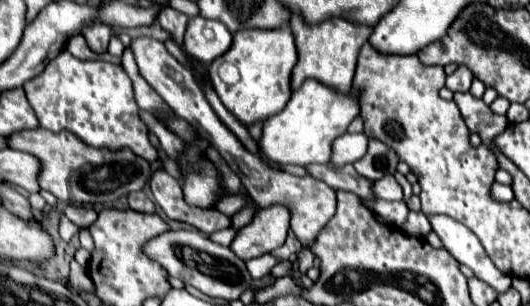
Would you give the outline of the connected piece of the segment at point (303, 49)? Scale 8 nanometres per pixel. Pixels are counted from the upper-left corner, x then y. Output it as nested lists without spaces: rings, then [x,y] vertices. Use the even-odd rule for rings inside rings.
[[[291,16],[289,24],[297,46],[297,64],[291,72],[291,90],[295,92],[297,88],[301,88],[305,80],[313,78],[329,88],[335,88],[341,94],[347,94],[353,82],[359,50],[367,42],[371,28],[355,26],[343,18],[331,18],[313,26],[305,26],[305,22],[299,16]]]

